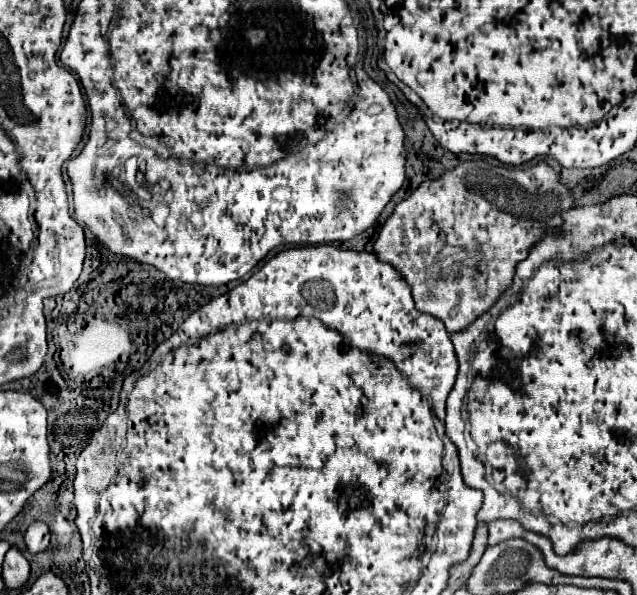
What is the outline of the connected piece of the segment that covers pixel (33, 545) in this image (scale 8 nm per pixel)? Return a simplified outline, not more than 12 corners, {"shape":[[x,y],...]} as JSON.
{"shape":[[34,521],[24,539],[30,553],[40,553],[50,543],[50,529]]}

